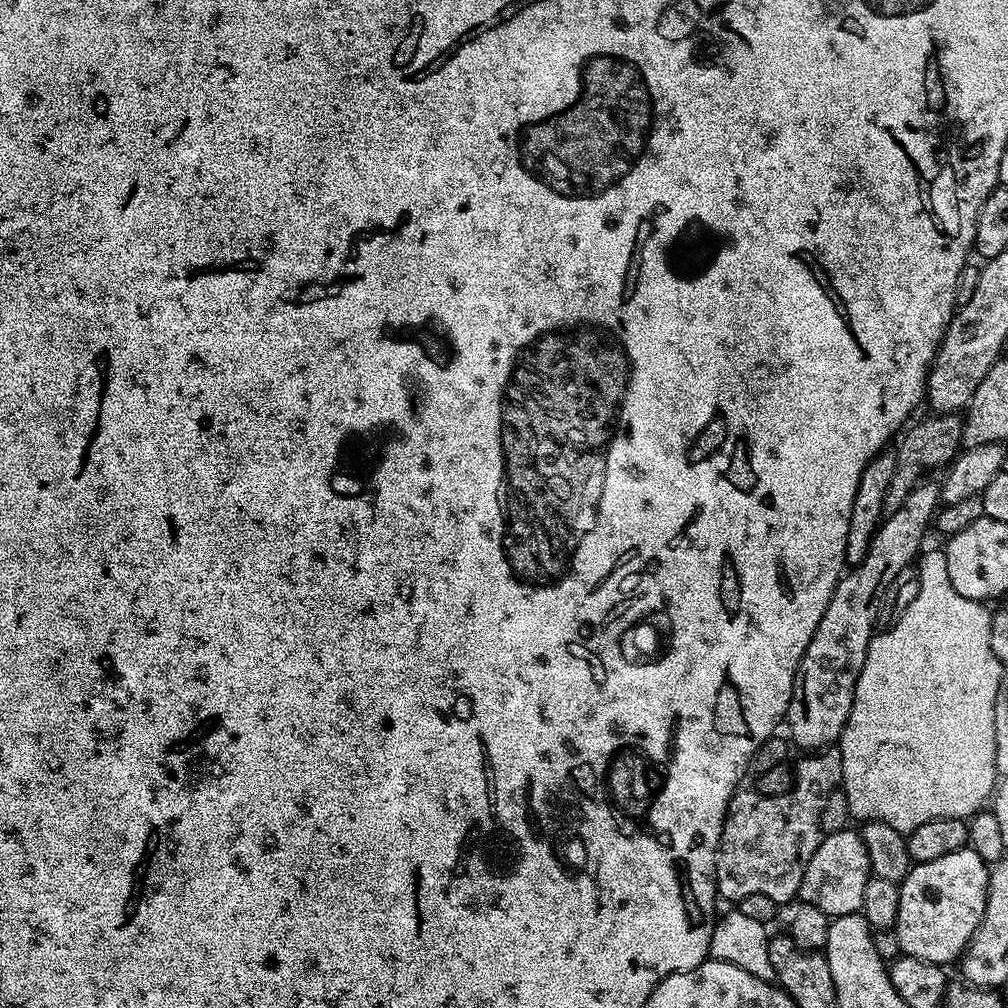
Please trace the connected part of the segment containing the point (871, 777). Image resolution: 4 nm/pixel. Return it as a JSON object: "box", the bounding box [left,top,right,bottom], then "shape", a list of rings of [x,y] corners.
{"box":[838,551,1000,834],"shape":[[[925,551],[918,560],[920,574],[918,598],[914,598],[914,602],[911,602],[910,606],[906,606],[904,611],[899,613],[900,621],[893,628],[888,628],[885,632],[877,631],[869,642],[865,665],[862,666],[861,673],[858,674],[857,678],[850,718],[838,741],[849,817],[855,818],[857,816],[860,822],[881,820],[886,822],[886,826],[894,826],[894,830],[905,834],[922,826],[922,822],[930,822],[938,818],[964,820],[975,816],[985,807],[986,801],[993,795],[998,783],[994,710],[996,709],[996,695],[1000,689],[1000,663],[990,646],[993,613],[987,612],[984,609],[987,607],[981,601],[962,598],[962,594],[958,594],[958,590],[954,590],[943,551],[927,552]]]}

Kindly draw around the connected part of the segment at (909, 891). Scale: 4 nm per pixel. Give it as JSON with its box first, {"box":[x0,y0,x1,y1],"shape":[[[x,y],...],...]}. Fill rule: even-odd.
{"box":[894,846,989,966],"shape":[[[967,846],[954,850],[954,854],[942,854],[942,858],[934,858],[934,862],[913,863],[906,878],[898,885],[900,901],[894,931],[901,953],[941,966],[948,966],[951,960],[959,961],[984,917],[989,875],[989,865],[982,858],[978,858],[973,848]]]}

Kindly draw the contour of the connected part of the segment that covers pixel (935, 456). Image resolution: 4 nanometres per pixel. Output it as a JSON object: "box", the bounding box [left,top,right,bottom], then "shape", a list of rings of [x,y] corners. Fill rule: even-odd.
{"box":[884,414,961,514],"shape":[[[936,414],[931,418],[933,420],[924,420],[921,424],[914,425],[915,423],[913,423],[899,437],[899,440],[901,439],[900,445],[894,448],[896,458],[894,462],[894,478],[890,478],[890,486],[886,486],[886,498],[884,499],[885,513],[889,514],[898,510],[905,502],[907,496],[929,475],[927,472],[932,472],[935,468],[940,467],[940,469],[943,469],[951,464],[961,451],[961,417],[956,414]]]}

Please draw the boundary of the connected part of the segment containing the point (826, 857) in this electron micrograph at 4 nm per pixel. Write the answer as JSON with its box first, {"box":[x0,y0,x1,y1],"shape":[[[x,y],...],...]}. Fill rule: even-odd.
{"box":[798,828,873,918],"shape":[[[848,828],[840,829],[823,840],[818,850],[814,852],[814,857],[807,864],[806,872],[802,878],[802,886],[799,888],[798,898],[803,903],[818,906],[830,918],[860,912],[866,886],[873,877],[870,854],[866,854],[866,842],[860,837],[859,831],[850,832],[849,830]]]}

